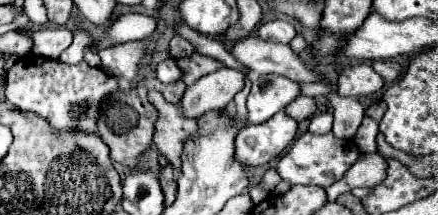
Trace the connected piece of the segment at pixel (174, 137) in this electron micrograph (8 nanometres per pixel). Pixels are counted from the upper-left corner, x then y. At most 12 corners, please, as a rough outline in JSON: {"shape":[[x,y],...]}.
{"shape":[[157,91],[148,99],[161,119],[155,145],[181,171],[181,151],[199,125]]}

